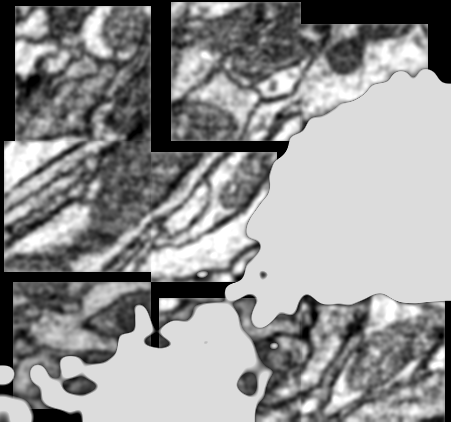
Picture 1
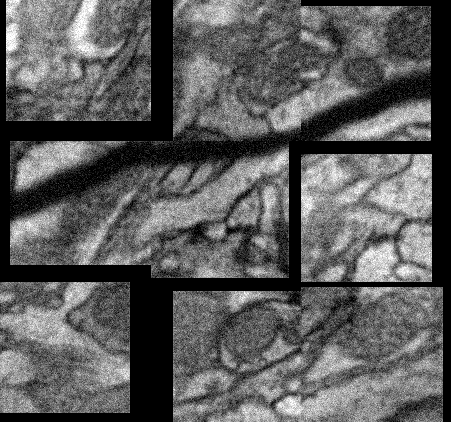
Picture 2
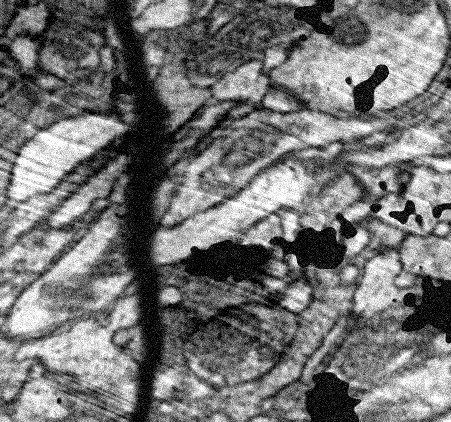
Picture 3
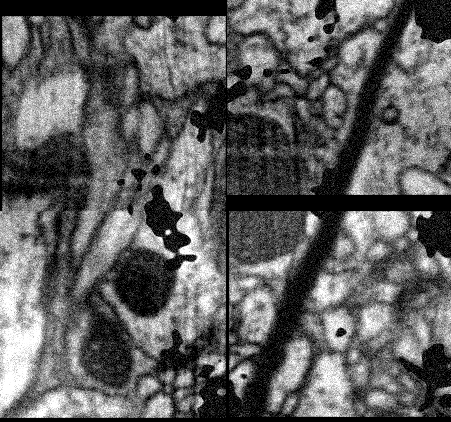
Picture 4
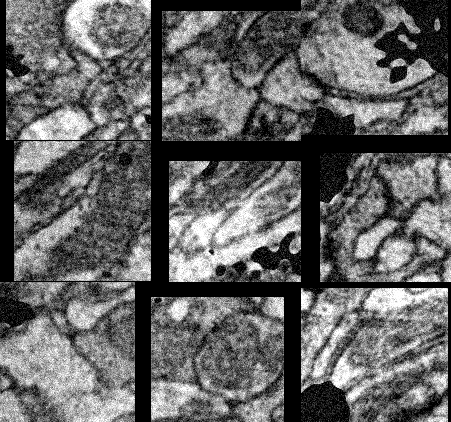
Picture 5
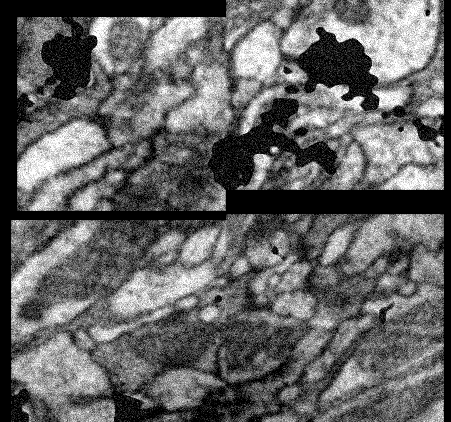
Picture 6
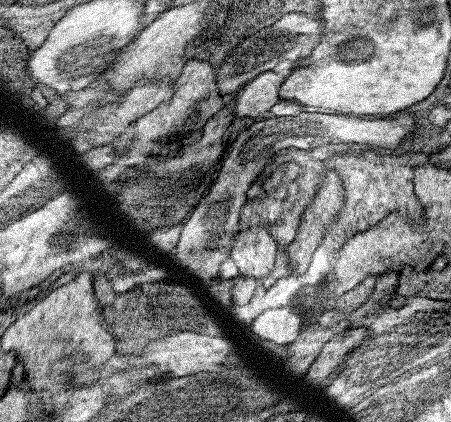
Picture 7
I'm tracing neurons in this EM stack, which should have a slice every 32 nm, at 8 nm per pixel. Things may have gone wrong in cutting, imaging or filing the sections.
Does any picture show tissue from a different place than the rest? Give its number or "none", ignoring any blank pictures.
4

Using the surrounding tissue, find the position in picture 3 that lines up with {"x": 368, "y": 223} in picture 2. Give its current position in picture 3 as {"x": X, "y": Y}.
{"x": 376, "y": 232}

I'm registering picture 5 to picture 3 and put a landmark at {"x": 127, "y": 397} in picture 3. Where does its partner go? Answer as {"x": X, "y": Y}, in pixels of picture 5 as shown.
{"x": 96, "y": 409}

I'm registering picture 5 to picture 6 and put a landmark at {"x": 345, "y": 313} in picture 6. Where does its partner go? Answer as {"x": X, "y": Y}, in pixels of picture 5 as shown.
{"x": 346, "y": 306}

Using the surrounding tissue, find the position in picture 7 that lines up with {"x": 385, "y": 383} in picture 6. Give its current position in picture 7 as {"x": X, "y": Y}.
{"x": 375, "y": 393}

